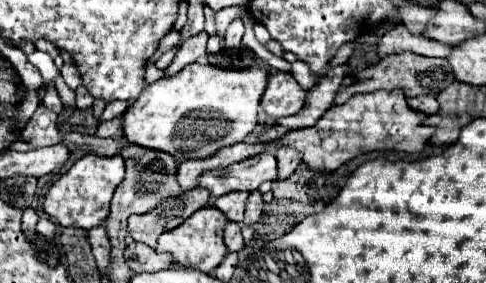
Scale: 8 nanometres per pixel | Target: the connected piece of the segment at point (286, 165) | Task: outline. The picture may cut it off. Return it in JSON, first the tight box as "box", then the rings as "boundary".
{"box":[276,147,302,179],"boundary":[[[280,147],[276,151],[276,159],[278,159],[280,179],[288,179],[298,169],[298,165],[302,163],[302,153],[298,153],[292,147]]]}

